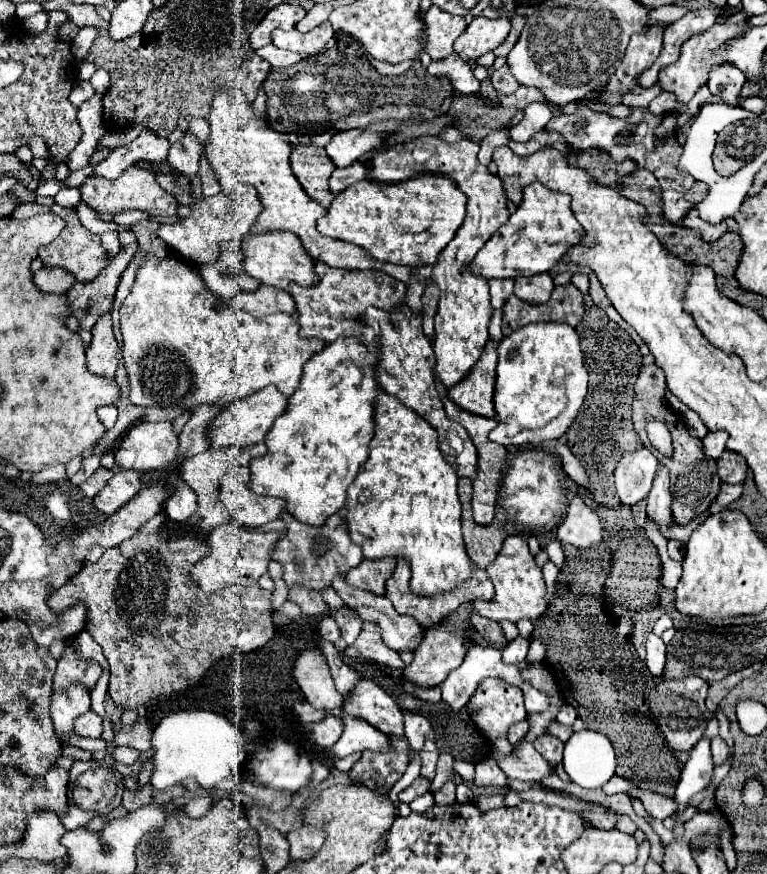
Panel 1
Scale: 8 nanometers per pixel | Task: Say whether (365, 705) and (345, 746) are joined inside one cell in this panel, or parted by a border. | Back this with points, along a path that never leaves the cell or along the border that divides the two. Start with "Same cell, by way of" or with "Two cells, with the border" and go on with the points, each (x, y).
Two cells, with the border (343, 710), (346, 715), (366, 720), (372, 727), (389, 736)

